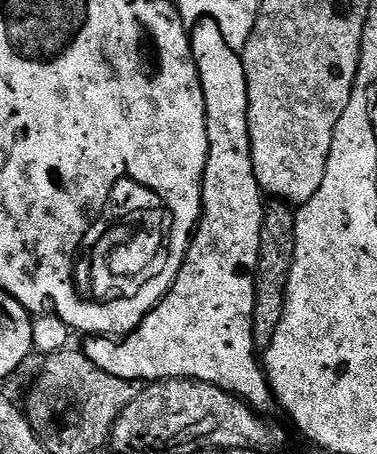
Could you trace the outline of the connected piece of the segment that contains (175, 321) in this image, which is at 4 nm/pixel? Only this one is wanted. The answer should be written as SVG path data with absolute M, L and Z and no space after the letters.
M207 18L197 20L190 28L192 57L204 91L204 113L208 131L208 157L204 171L204 186L200 190L200 218L192 243L184 256L182 266L168 293L160 303L145 316L134 331L123 338L93 335L82 345L82 351L98 370L114 374L114 378L126 378L133 382L155 382L158 380L201 380L218 386L232 396L237 396L255 412L268 414L274 408L272 388L258 359L254 346L252 319L256 301L255 270L260 257L260 231L264 217L265 197L254 174L254 162L250 150L248 129L248 91L246 70L241 53L230 50L218 22Z

